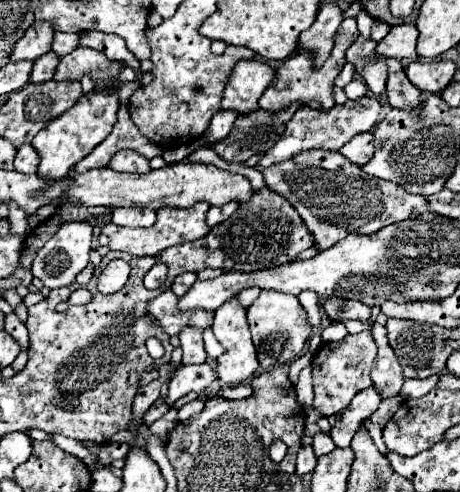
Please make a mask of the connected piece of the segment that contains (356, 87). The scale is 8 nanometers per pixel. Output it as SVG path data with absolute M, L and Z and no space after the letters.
M353 79L347 87L345 87L345 93L349 99L361 99L367 95L369 89L365 89L365 83L361 79Z

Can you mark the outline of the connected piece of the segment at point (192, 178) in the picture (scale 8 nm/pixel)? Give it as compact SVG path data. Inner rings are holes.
M173 163L161 169L153 169L147 175L115 173L109 167L91 169L77 175L71 187L63 193L63 201L83 203L83 205L111 205L111 207L191 207L197 201L207 201L209 205L225 205L229 201L245 203L253 195L253 187L247 177L223 171L215 165L203 163Z

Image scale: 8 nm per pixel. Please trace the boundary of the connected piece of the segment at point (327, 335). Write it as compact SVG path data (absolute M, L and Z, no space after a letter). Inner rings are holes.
M333 322L322 332L322 339L326 343L340 341L346 336L346 329L340 325L340 322Z

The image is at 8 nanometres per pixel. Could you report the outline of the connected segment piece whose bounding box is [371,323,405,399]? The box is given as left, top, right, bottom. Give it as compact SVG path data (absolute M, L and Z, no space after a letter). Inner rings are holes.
M375 323L371 327L371 335L379 347L377 351L377 359L373 363L373 369L371 369L371 379L373 379L373 385L379 389L379 393L385 397L391 397L391 395L397 395L401 385L403 385L403 371L401 371L401 365L393 353L393 349L389 347L389 339L387 339L387 329L379 323Z

